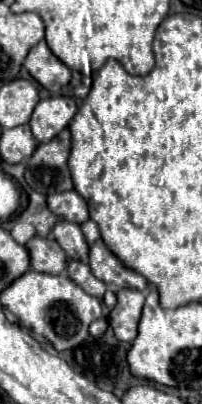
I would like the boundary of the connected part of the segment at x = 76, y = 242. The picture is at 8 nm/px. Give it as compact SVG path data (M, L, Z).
M59 220L59 224L53 228L53 236L71 260L83 260L83 262L89 260L89 244L79 224Z

